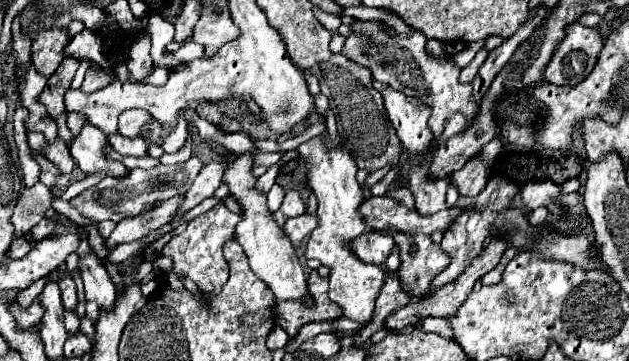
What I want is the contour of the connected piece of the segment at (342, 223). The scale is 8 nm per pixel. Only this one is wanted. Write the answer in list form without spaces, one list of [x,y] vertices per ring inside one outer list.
[[[328,135],[312,137],[298,147],[304,163],[308,165],[308,181],[318,197],[318,227],[312,231],[306,247],[306,257],[318,257],[318,261],[330,267],[330,299],[344,309],[344,317],[368,323],[374,315],[374,301],[384,285],[384,271],[378,265],[362,263],[350,249],[348,243],[354,235],[360,235],[366,225],[358,211],[362,203],[362,189],[356,181],[356,161],[350,151],[342,145],[330,149],[324,141]]]

